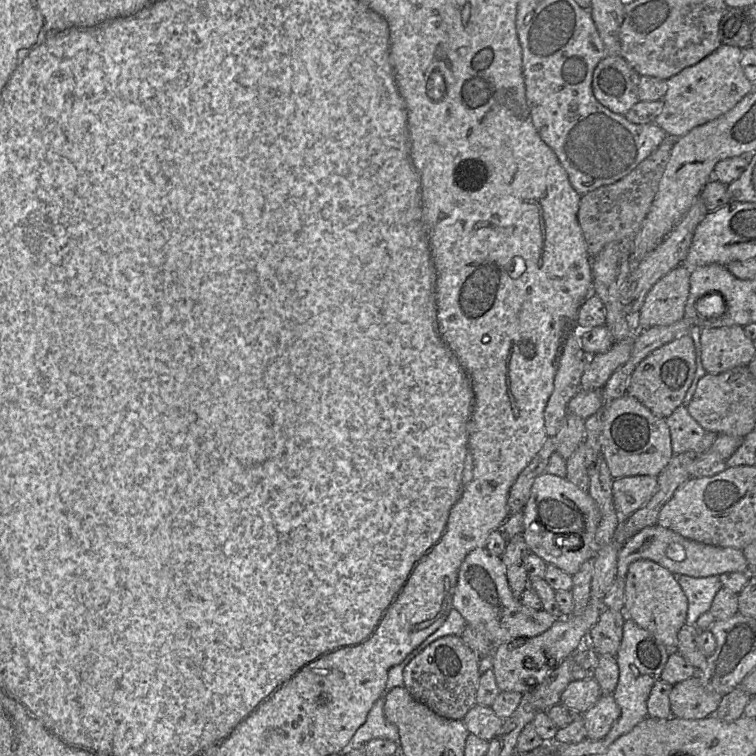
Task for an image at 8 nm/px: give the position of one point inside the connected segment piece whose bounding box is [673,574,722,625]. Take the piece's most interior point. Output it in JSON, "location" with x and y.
{"location":[699,591]}

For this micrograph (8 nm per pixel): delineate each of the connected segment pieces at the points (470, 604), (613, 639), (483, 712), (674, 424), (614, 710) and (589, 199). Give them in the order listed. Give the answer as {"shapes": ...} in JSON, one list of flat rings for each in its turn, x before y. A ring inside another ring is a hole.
{"shapes":[[[485,547,472,550,463,560,453,595,453,606,467,624,482,631,495,644,516,638,532,638,548,630,557,620,543,609,534,610,521,604,509,587,506,567,501,557]],[[604,609,601,612,587,637,587,643,598,655,615,656,617,654,626,617,624,611]],[[476,703,468,710,462,722,470,734,490,741,501,728,503,719,499,718,490,706]],[[680,405,666,418,666,423,670,431,673,454,694,452,697,455,708,450,701,447,704,437,704,430,689,414,684,405]],[[602,694,599,700,585,713,583,720,586,739,603,739,619,718,620,708,612,694]],[[667,136,655,151,628,175,581,196,578,222,592,259,609,243,629,241,632,244,649,212,676,139]]]}

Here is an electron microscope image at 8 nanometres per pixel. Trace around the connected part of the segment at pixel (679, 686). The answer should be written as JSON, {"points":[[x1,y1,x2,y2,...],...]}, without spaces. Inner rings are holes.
{"points":[[695,675,673,685,669,695,671,714,682,719,706,718,715,715,722,697,719,693,705,687,699,677]]}

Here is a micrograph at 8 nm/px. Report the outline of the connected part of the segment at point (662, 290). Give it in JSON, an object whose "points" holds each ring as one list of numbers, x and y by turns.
{"points":[[680,264,661,277,647,293,634,318,635,325,644,329,681,321,690,290,690,270]]}

